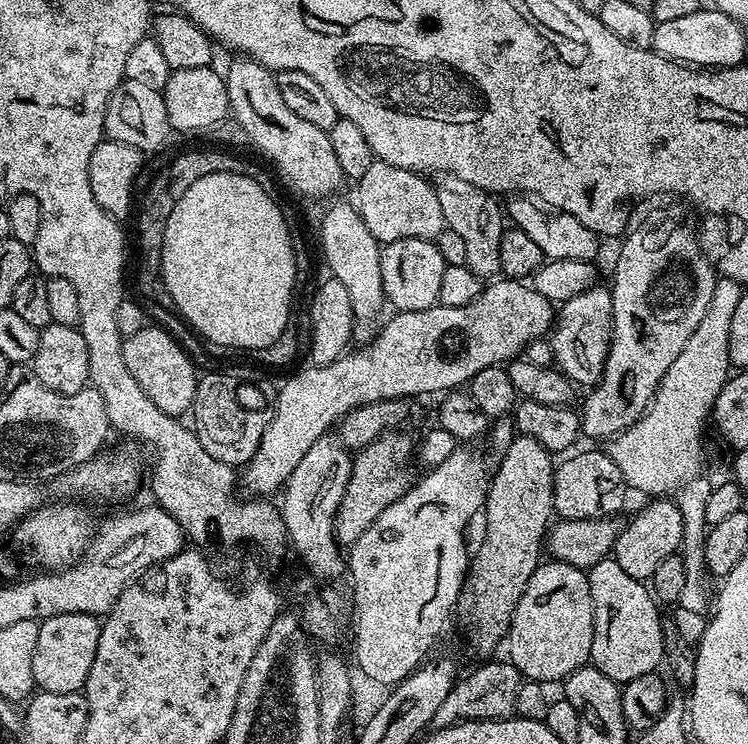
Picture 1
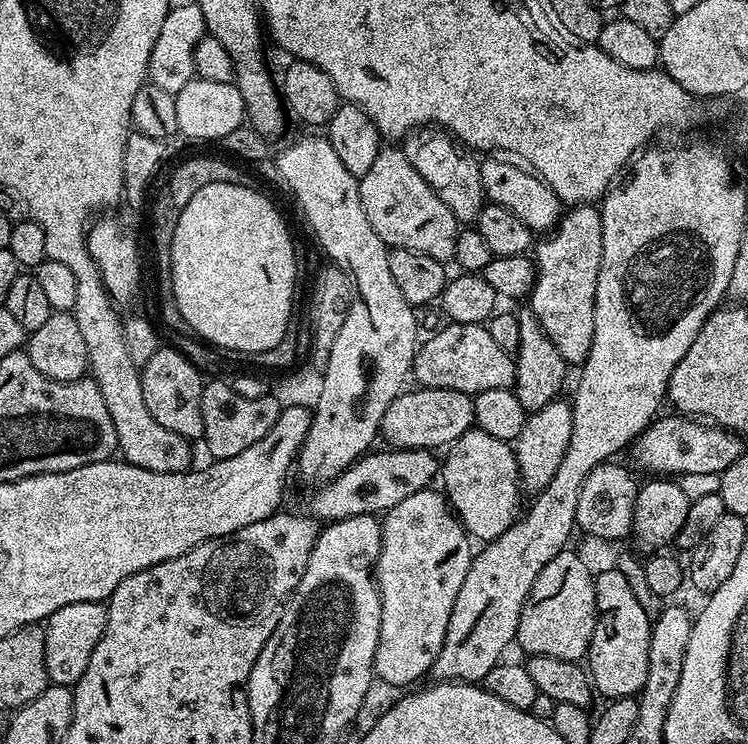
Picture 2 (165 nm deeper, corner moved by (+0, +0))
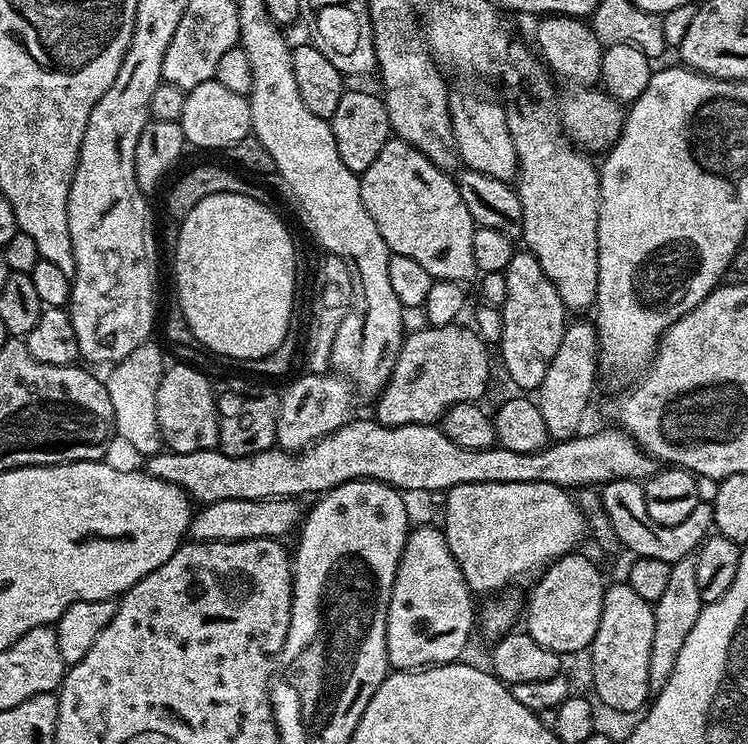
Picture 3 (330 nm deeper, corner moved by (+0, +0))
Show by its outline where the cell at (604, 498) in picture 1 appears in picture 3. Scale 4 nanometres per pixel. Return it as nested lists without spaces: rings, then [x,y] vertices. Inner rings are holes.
[[[611,480],[603,485],[600,497],[606,506],[606,514],[610,518],[610,526],[614,526],[614,534],[618,534],[621,545],[632,551],[633,557],[662,558],[662,562],[674,565],[682,558],[693,555],[700,545],[708,539],[713,531],[711,503],[701,502],[694,506],[690,518],[678,522],[674,526],[662,526],[648,517],[644,485],[639,480]]]

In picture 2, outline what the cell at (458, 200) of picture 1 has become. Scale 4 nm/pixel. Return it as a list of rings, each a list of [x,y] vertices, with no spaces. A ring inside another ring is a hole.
[[[425,126],[409,132],[402,141],[402,151],[406,154],[410,166],[414,166],[418,174],[422,174],[422,178],[431,186],[434,194],[438,194],[438,198],[442,198],[442,202],[450,206],[454,218],[459,220],[461,225],[475,225],[486,203],[480,173],[481,161],[447,131],[436,126]]]

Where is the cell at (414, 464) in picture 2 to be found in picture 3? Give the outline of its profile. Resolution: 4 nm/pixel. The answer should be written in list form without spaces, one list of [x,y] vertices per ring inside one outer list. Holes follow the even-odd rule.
[[[226,498],[222,502],[205,504],[192,517],[190,536],[198,540],[253,540],[254,538],[284,538],[288,531],[295,529],[302,520],[301,501],[296,498]]]

